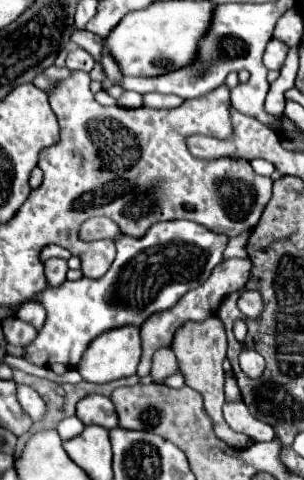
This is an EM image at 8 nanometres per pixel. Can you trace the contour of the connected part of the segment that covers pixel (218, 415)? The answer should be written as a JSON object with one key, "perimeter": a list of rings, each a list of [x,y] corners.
{"perimeter":[[[209,317],[205,321],[189,321],[185,323],[183,327],[177,329],[175,333],[175,339],[173,339],[173,345],[171,345],[177,361],[179,361],[179,369],[185,377],[185,385],[189,385],[191,389],[199,391],[205,399],[205,409],[209,413],[209,417],[213,419],[213,425],[215,425],[215,433],[219,435],[219,439],[223,439],[229,447],[235,447],[235,449],[247,449],[249,445],[253,445],[253,439],[249,439],[247,435],[241,435],[241,433],[235,433],[223,419],[223,413],[221,413],[221,407],[223,407],[223,401],[225,401],[225,395],[223,395],[223,383],[225,383],[225,377],[223,377],[223,359],[225,359],[225,353],[227,353],[227,337],[225,337],[225,329],[223,329],[223,323],[219,317]]]}

